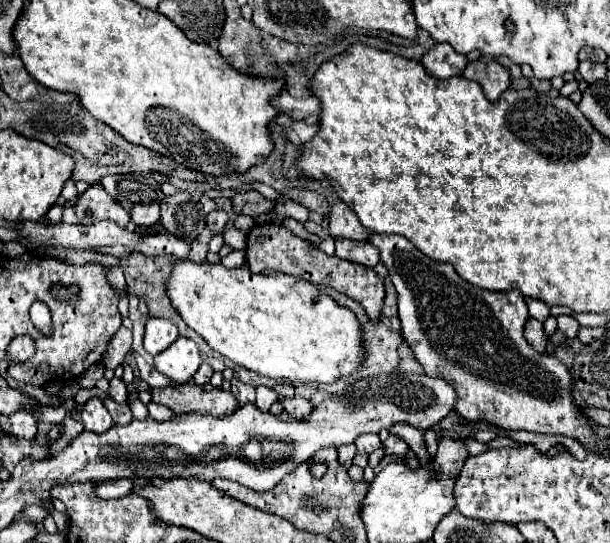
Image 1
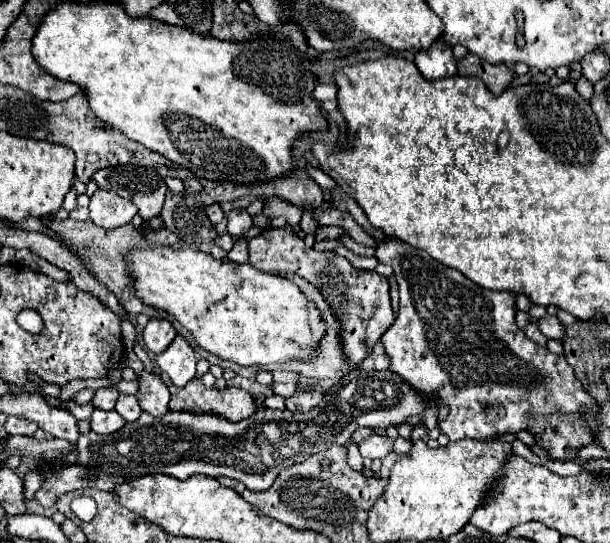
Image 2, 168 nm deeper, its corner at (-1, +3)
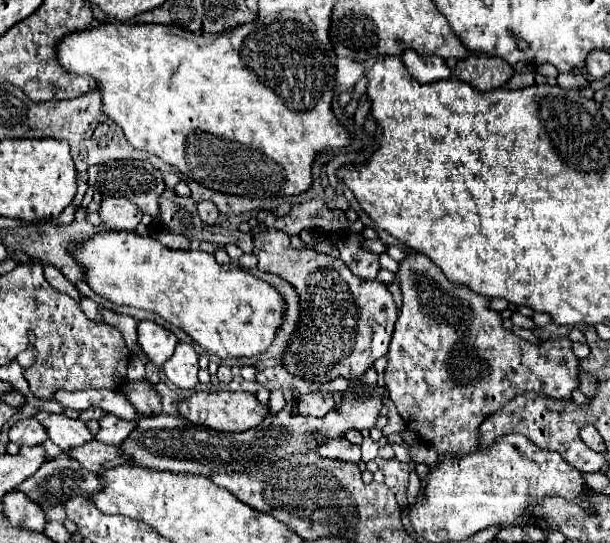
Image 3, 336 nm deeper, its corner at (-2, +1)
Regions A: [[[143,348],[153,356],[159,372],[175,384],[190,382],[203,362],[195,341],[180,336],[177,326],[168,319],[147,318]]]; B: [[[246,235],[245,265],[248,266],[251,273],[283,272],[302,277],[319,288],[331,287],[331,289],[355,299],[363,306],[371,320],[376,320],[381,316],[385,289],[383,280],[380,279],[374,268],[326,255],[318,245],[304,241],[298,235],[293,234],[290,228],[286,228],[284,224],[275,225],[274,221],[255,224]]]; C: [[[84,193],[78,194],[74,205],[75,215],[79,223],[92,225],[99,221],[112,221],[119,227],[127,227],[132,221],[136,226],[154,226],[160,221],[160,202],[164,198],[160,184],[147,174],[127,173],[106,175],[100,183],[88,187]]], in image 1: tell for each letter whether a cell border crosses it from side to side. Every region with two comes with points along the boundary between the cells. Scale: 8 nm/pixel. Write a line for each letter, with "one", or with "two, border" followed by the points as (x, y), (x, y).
A: two, border (179, 335), (171, 344), (153, 356)
B: one
C: two, border (100, 183), (129, 215), (130, 220)

